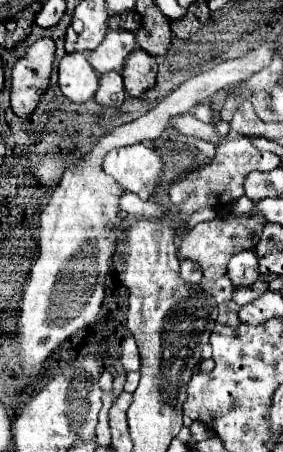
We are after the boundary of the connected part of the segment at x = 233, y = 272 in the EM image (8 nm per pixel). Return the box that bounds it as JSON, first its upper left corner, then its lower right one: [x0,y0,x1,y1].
[228,252,258,288]

